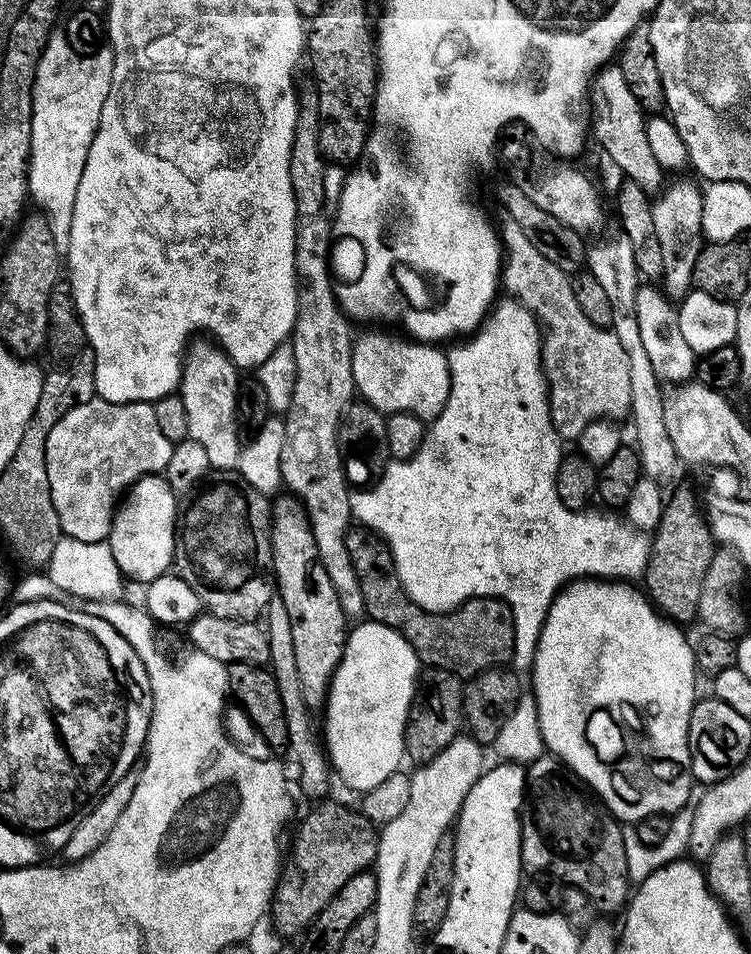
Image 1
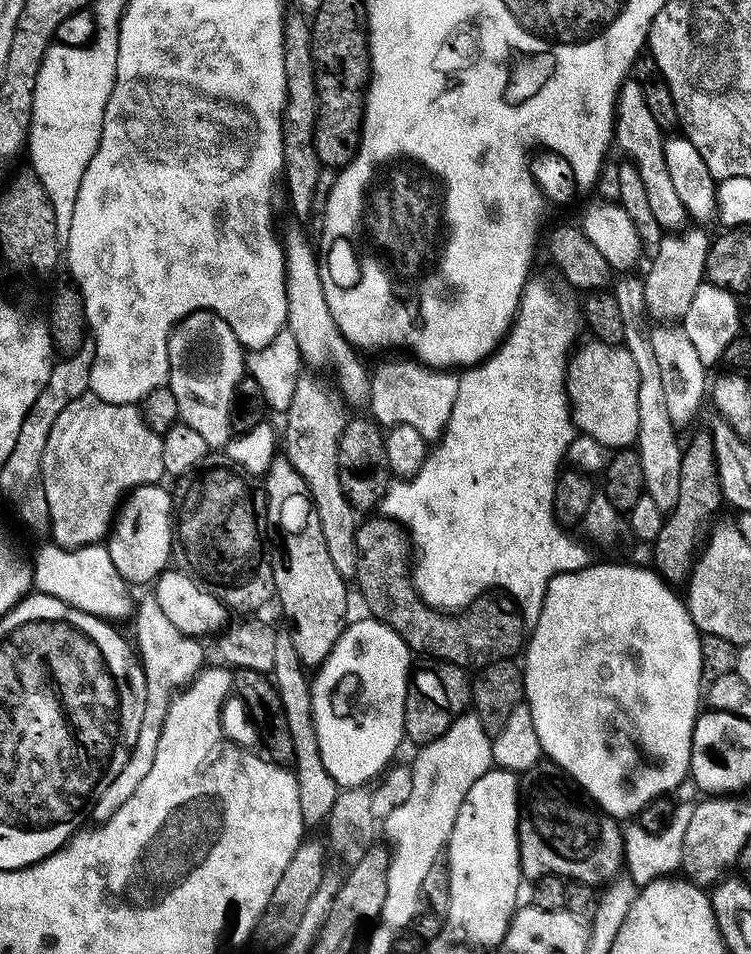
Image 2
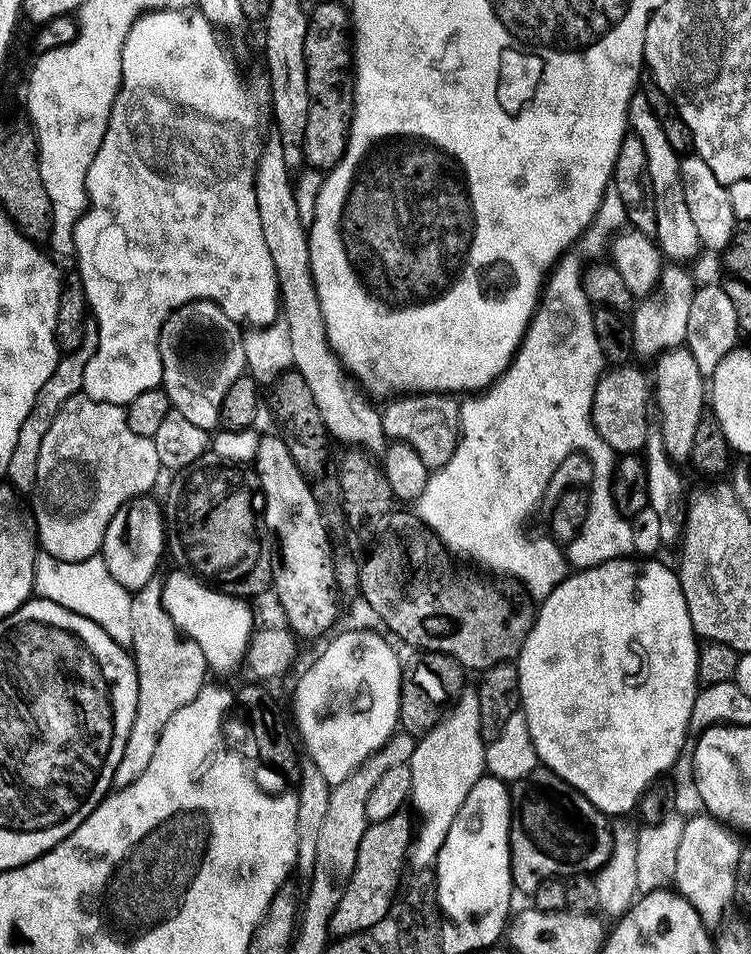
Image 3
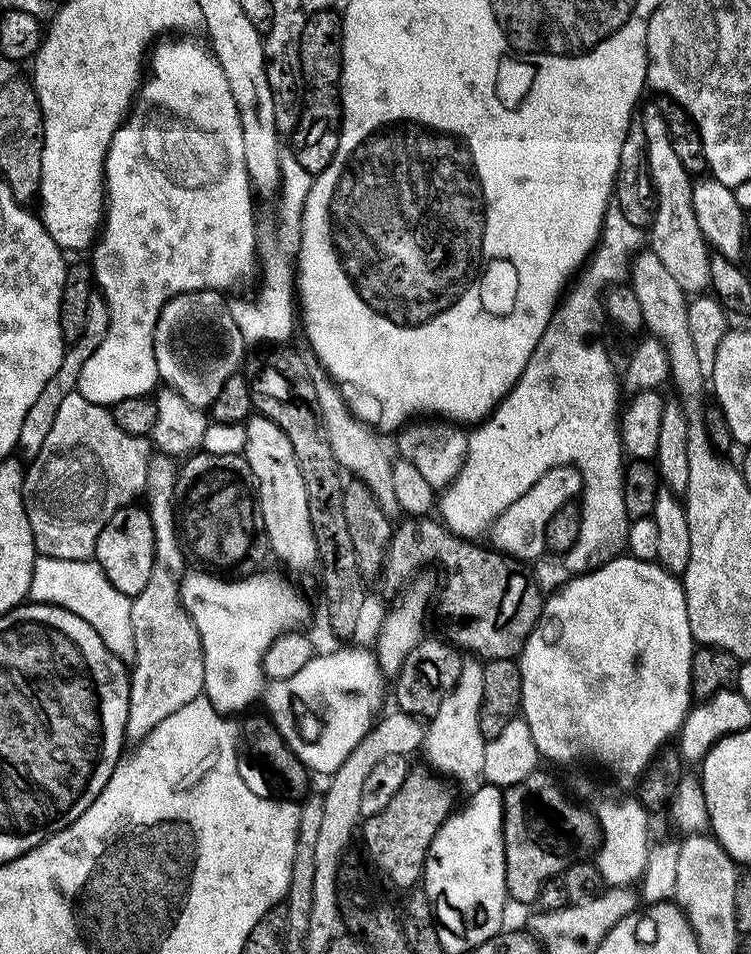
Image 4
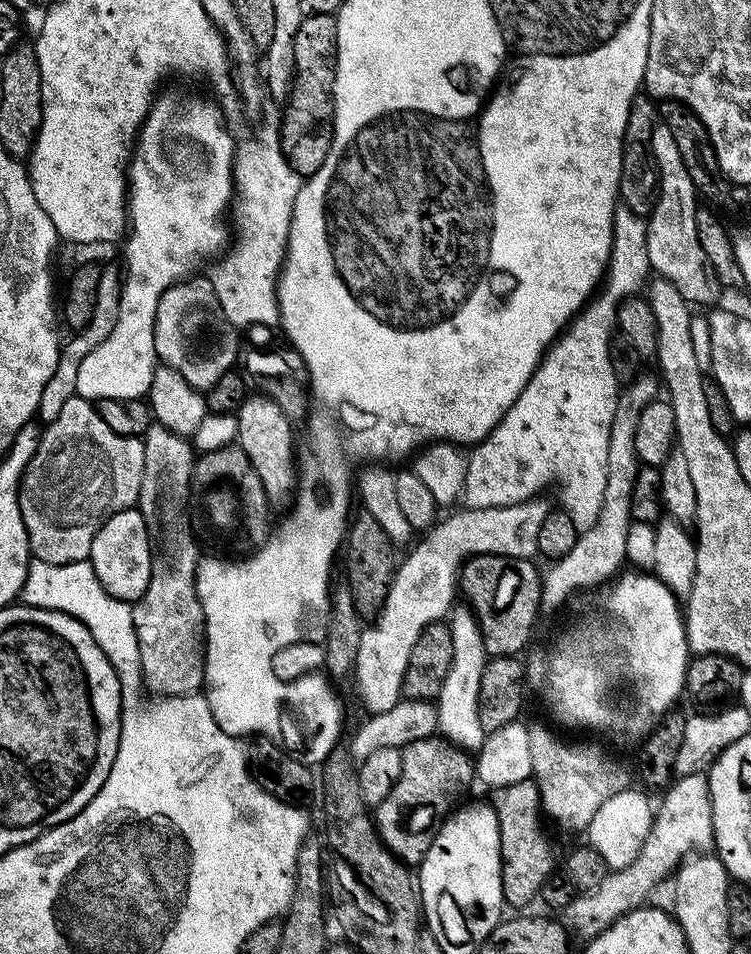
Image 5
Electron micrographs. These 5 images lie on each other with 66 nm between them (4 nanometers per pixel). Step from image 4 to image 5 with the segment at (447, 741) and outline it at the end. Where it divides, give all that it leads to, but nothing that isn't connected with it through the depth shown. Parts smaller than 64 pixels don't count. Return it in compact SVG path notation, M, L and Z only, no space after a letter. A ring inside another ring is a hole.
M457 607L448 620L451 638L454 642L454 658L451 659L450 670L443 680L442 690L437 696L436 704L439 714L439 733L449 743L465 751L474 752L484 744L486 735L484 727L478 720L478 692L481 690L482 670L485 669L488 655L481 636L479 621L471 607L463 607Z

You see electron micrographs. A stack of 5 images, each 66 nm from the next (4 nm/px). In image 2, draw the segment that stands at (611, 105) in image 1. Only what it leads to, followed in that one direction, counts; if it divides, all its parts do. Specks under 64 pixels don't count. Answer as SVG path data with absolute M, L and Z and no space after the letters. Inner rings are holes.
M629 78L620 86L616 98L616 127L614 129L614 144L625 152L630 161L642 176L646 186L646 199L650 202L650 210L654 210L654 218L658 218L661 229L680 230L685 227L686 213L677 191L674 190L673 181L669 171L666 170L666 157L663 154L665 137L658 122L650 115L646 106L646 98L642 94L640 81Z

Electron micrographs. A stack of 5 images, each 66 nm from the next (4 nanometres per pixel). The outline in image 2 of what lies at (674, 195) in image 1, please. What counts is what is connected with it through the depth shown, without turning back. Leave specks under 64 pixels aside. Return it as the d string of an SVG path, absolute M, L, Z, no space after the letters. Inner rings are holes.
M688 226L675 234L661 235L658 250L651 257L652 265L648 268L648 277L643 277L642 280L646 312L656 322L676 322L683 318L694 298L694 290L705 283L704 263L710 236L704 231L700 226Z

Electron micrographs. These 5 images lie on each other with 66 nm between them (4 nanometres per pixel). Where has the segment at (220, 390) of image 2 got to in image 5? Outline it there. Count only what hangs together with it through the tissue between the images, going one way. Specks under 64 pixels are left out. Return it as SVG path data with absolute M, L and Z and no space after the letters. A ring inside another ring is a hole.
M200 275L177 281L163 292L151 336L159 361L180 372L192 388L204 392L235 367L239 359L240 334L226 318L211 277Z

